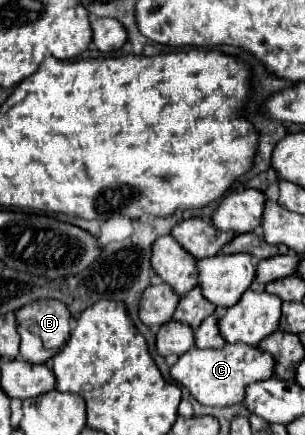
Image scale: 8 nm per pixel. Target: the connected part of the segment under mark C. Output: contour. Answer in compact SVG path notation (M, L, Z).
M226 344L220 350L202 350L194 346L178 358L178 362L170 368L170 376L178 384L186 386L204 406L234 406L244 402L248 384L274 376L274 356L248 344Z

